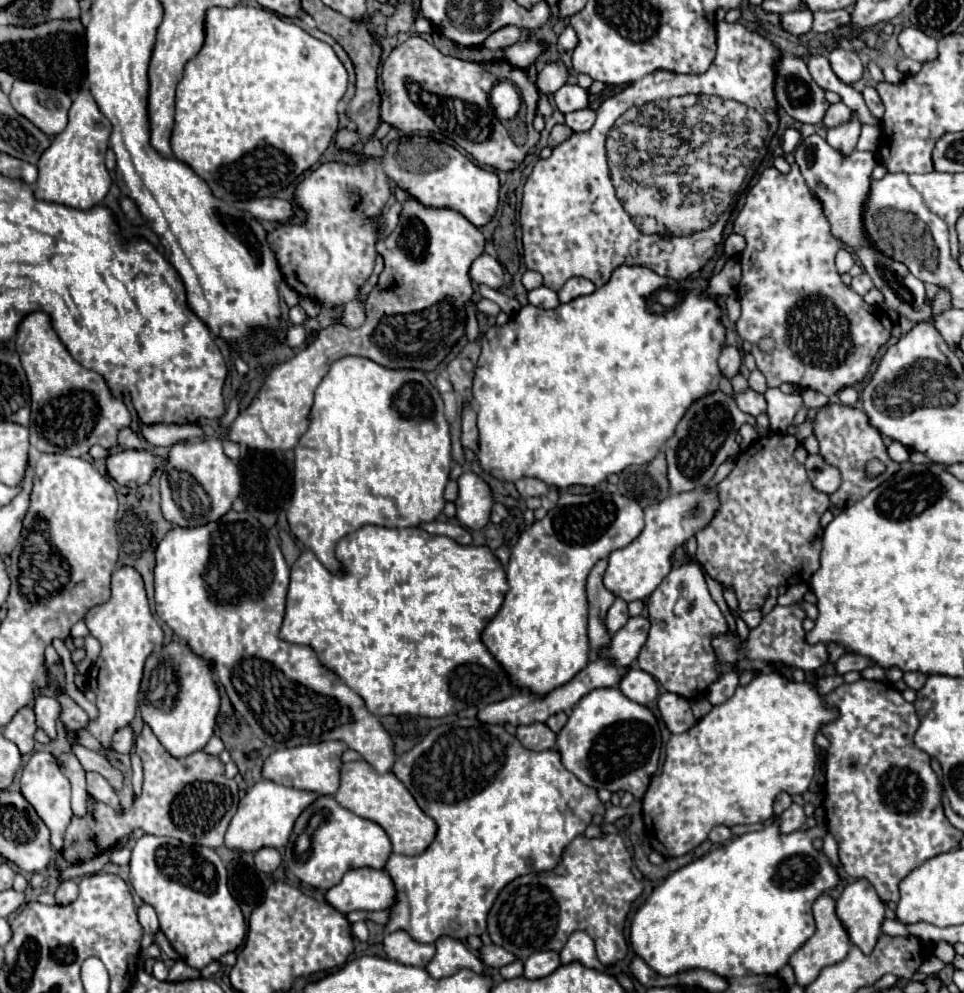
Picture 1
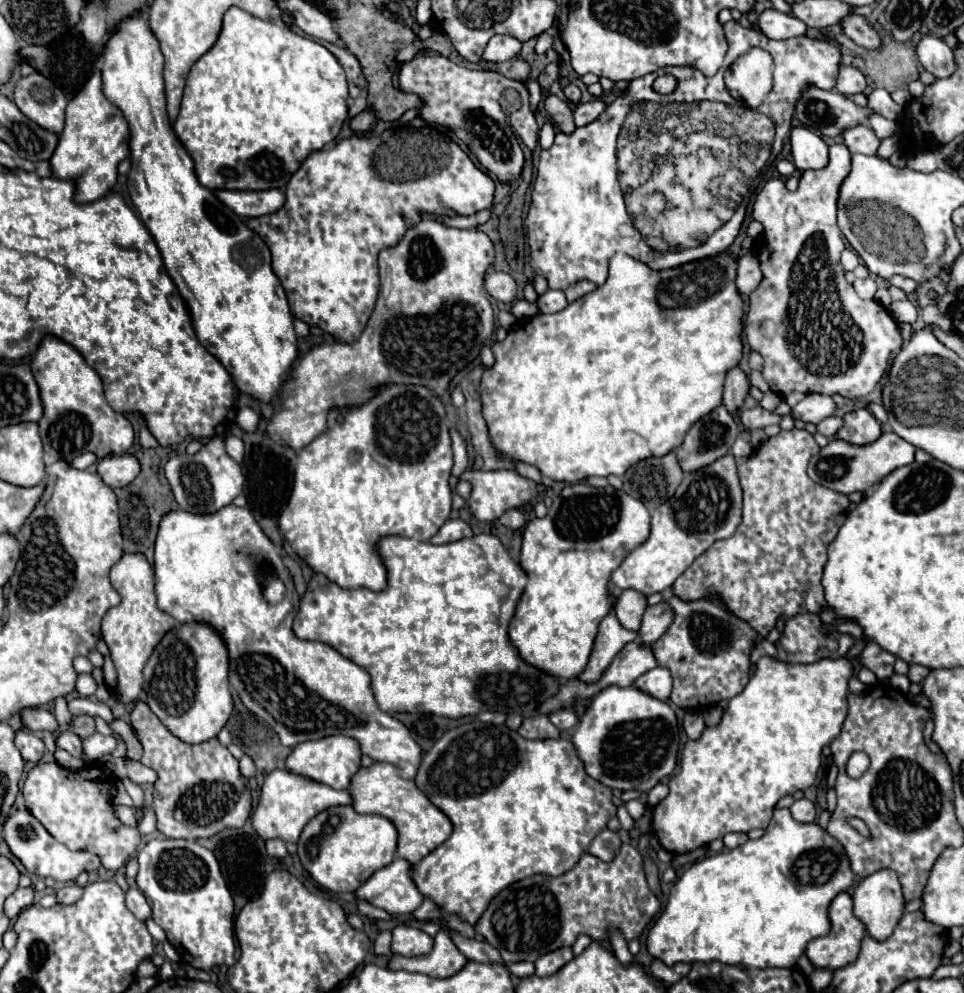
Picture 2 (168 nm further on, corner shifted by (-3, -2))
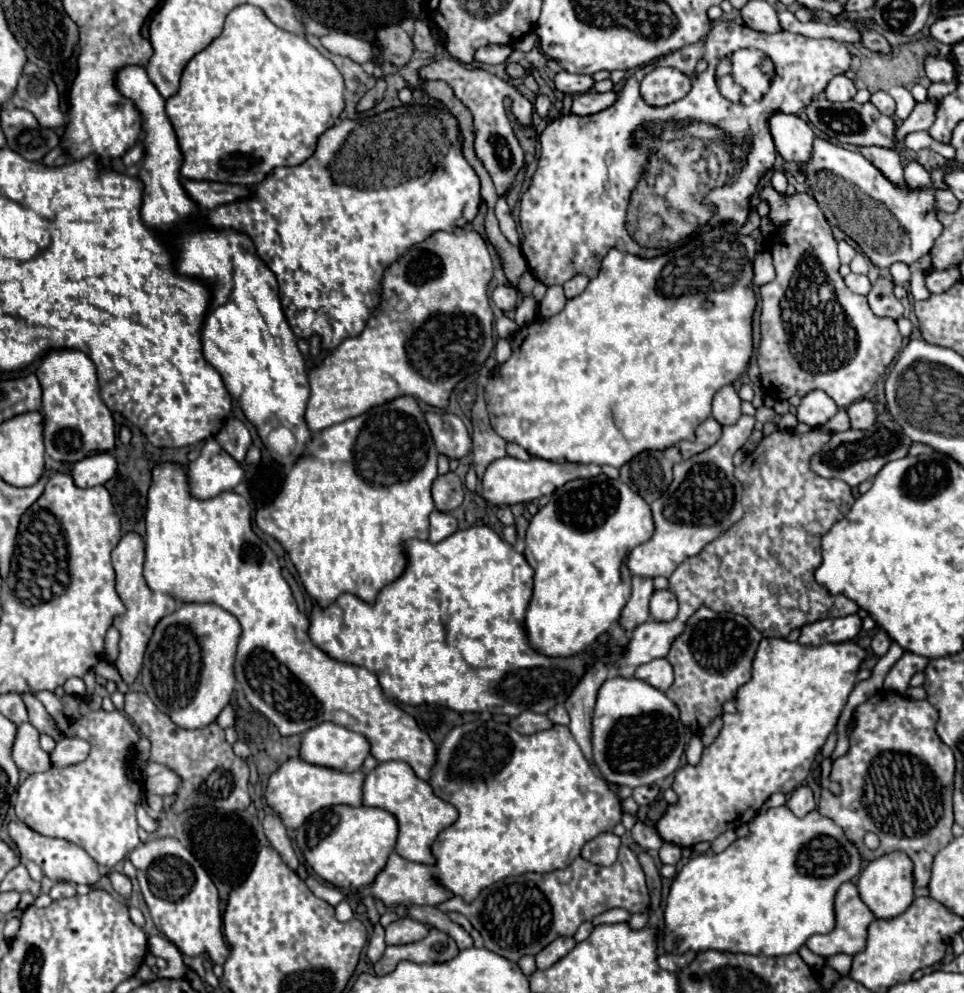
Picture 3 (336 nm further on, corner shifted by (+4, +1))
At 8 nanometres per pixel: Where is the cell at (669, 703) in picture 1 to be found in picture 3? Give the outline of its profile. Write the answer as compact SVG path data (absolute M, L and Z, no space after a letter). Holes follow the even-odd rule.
M694 735L692 741L690 741L690 745L688 745L688 749L686 749L686 759L688 759L690 765L698 765L698 763L700 763L700 759L702 759L702 749L704 749L704 747L702 747L700 737Z

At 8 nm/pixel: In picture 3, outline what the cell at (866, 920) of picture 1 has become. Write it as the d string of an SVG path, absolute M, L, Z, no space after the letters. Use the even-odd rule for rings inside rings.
M892 851L888 855L882 855L866 865L866 869L860 873L858 879L858 891L862 901L872 909L872 913L878 919L892 919L914 901L914 875L912 875L912 861L902 851Z

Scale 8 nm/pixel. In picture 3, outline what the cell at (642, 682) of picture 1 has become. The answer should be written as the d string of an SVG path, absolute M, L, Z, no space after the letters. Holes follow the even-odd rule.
M652 659L650 663L640 665L634 671L634 677L648 681L650 685L654 685L660 691L668 691L670 685L674 683L674 669L668 663L668 659Z

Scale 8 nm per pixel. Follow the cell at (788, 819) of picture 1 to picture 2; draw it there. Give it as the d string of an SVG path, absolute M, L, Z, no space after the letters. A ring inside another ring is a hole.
M801 798L801 800L795 800L793 806L791 806L791 814L797 822L801 824L807 824L807 822L813 822L815 820L815 804L809 802L807 798Z

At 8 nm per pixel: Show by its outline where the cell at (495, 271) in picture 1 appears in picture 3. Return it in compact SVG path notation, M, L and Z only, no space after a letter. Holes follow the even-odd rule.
M502 285L502 287L496 287L494 293L492 293L492 299L496 303L498 309L502 311L510 311L510 309L516 309L518 305L518 293L514 287L510 285Z

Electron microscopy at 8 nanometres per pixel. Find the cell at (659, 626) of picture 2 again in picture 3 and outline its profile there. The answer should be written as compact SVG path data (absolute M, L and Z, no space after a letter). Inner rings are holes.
M670 589L656 591L654 599L650 601L650 611L652 619L656 621L672 621L678 613L678 599Z

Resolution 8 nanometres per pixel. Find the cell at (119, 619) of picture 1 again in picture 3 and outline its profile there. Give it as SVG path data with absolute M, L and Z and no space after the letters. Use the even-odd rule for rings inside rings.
M126 533L122 535L120 543L114 547L112 551L112 565L116 569L116 591L122 599L122 603L126 605L126 613L118 615L114 619L114 627L120 631L120 655L116 659L116 667L122 675L122 679L132 685L140 667L142 667L142 657L146 651L146 645L152 637L154 625L168 613L176 611L176 599L166 595L166 593L154 593L148 585L144 577L142 577L142 563L145 559L144 541L138 533Z

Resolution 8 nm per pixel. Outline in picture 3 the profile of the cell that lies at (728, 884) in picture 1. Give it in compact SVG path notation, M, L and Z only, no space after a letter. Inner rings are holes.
M786 805L776 807L776 809L768 809L766 813L756 815L750 821L750 833L742 839L736 839L728 849L724 849L722 853L714 855L698 855L694 859L690 859L682 871L674 877L674 883L670 887L670 895L668 895L668 903L666 903L666 911L664 911L664 921L666 921L666 929L664 929L664 947L668 953L686 953L688 949L692 951L706 951L706 949L720 949L720 951L732 951L732 953L768 953L768 955L788 955L788 953L796 953L808 937L816 935L816 933L830 933L834 929L836 923L836 915L834 915L834 897L836 891L842 883L854 879L860 873L862 867L862 855L858 851L858 847L844 835L844 829L838 827L832 819L820 815L816 809L812 813L808 813L806 817L796 817Z

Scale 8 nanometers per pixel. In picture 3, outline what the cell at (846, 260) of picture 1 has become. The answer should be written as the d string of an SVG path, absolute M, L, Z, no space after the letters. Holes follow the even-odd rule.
M838 241L838 255L840 255L842 263L850 263L854 259L854 255L856 255L856 249L846 241Z

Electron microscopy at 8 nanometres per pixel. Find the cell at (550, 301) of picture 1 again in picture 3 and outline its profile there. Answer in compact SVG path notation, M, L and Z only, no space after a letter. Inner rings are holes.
M560 285L548 287L548 293L546 293L544 301L540 303L540 315L542 315L542 317L552 317L552 315L560 313L560 311L564 309L566 301L568 301L568 299L566 299L566 295L564 295L564 291L562 291Z

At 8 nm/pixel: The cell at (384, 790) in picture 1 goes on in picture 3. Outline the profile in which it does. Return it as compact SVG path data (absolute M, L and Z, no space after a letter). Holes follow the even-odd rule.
M404 761L380 763L376 769L366 773L364 805L390 811L398 819L398 827L400 827L396 853L408 861L428 863L428 865L432 865L436 861L432 855L434 839L438 837L438 833L442 829L452 825L458 817L456 807L452 803L436 797L432 787L426 781L422 781L420 777L416 777L414 769Z

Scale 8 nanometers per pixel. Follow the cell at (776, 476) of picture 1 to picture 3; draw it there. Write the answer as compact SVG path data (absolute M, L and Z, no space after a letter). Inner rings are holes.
M810 429L808 433L796 431L776 431L760 441L760 445L746 455L744 463L736 467L736 479L744 485L742 505L744 517L736 525L732 525L722 537L706 545L696 557L684 561L670 577L670 589L684 589L684 595L678 595L680 611L672 621L646 621L638 625L632 633L632 641L624 657L620 659L618 673L630 677L638 665L648 663L658 657L666 657L674 639L682 635L686 621L700 609L710 607L712 611L728 611L746 617L764 637L788 637L792 629L800 629L806 623L814 623L826 617L846 617L850 613L858 613L858 605L844 595L832 595L826 587L818 585L814 579L814 571L822 563L820 539L830 531L834 521L846 517L846 513L854 505L854 495L848 483L840 479L824 479L810 469L810 459L818 453L828 441L832 433L822 429Z

